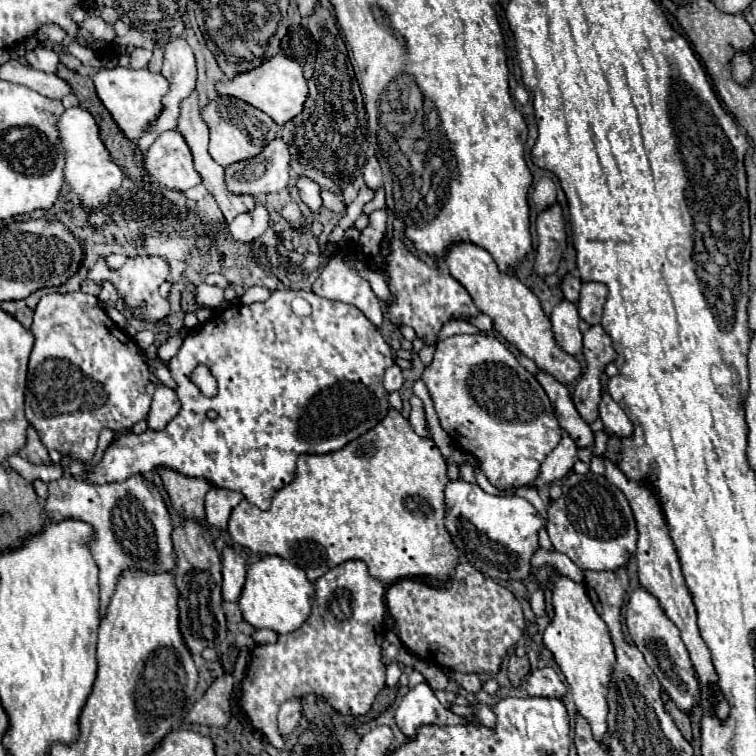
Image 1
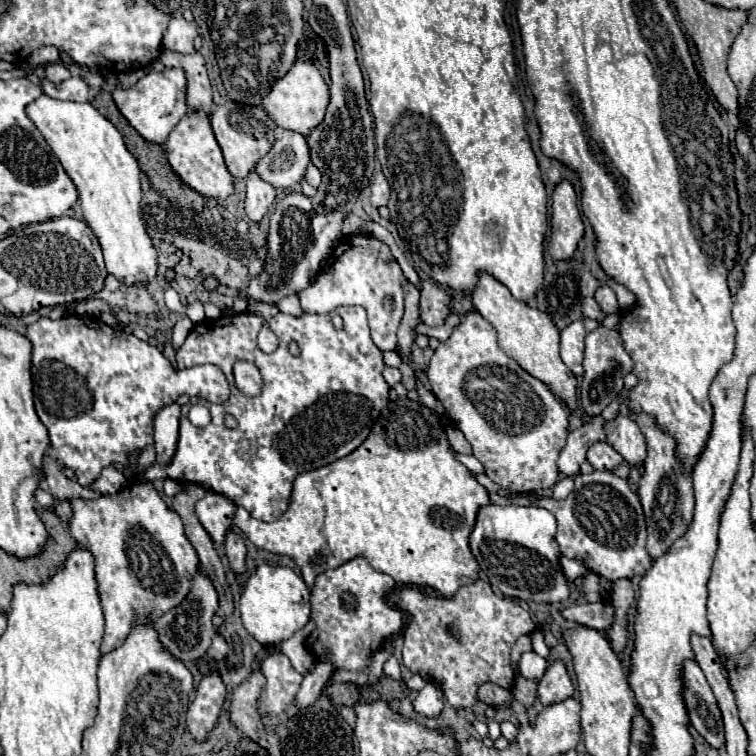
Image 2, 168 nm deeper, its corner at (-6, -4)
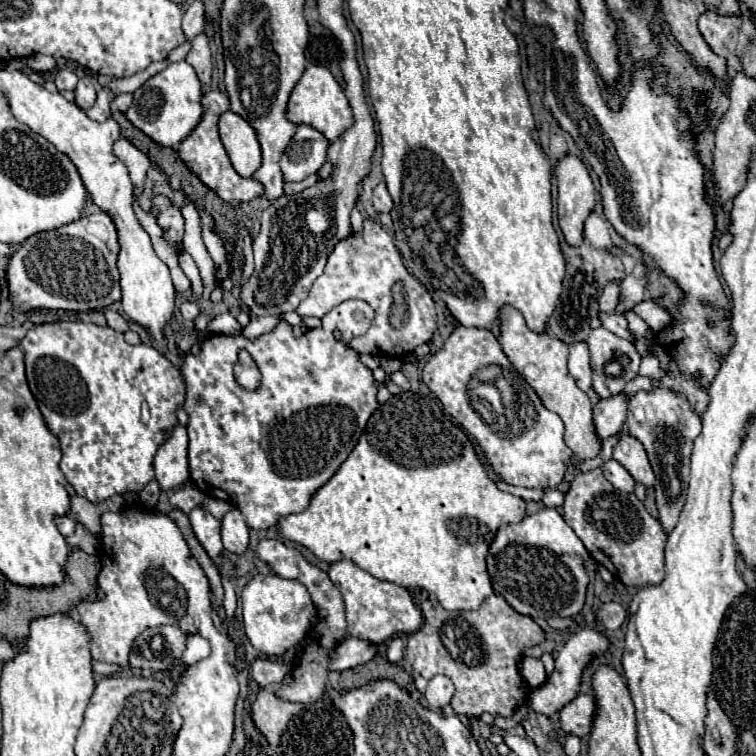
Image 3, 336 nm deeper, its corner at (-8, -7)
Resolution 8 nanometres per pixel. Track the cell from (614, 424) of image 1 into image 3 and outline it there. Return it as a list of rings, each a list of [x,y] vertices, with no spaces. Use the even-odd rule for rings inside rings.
[[[618,434],[618,444],[614,446],[614,460],[618,460],[636,482],[644,486],[654,484],[654,472],[650,468],[646,450],[642,442],[636,440],[634,436]]]

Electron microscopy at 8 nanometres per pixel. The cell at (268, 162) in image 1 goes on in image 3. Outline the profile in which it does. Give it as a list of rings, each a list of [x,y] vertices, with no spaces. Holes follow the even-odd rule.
[[[300,124],[280,158],[284,180],[300,182],[310,174],[316,174],[326,162],[326,146],[328,142],[318,130]]]

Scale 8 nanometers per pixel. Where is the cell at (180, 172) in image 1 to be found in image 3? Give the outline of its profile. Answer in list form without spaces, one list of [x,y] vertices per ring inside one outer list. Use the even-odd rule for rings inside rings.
[[[210,90],[202,96],[202,118],[198,122],[198,126],[180,142],[178,146],[178,156],[180,160],[200,178],[202,184],[206,184],[210,190],[214,190],[224,202],[228,204],[240,204],[240,202],[248,202],[254,198],[262,196],[262,188],[260,184],[256,184],[256,180],[252,178],[242,178],[230,164],[228,154],[220,142],[218,136],[218,118],[222,112],[228,110],[228,96],[220,90]]]

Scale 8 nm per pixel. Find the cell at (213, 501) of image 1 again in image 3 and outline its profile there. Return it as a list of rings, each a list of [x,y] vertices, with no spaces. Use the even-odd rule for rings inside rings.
[[[194,508],[188,514],[188,518],[194,528],[196,538],[200,540],[200,544],[204,546],[208,556],[210,558],[220,556],[220,552],[224,550],[222,540],[220,540],[220,520],[214,518],[210,512],[206,512],[204,508]]]

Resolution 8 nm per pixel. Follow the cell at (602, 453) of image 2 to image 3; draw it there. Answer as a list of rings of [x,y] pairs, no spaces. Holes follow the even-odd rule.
[[[616,460],[604,462],[602,472],[604,472],[604,478],[606,478],[612,486],[616,486],[616,488],[620,488],[620,490],[624,490],[624,492],[632,492],[632,490],[634,490],[634,478],[632,478],[632,476],[628,474],[628,470],[626,470],[622,464],[618,464]]]

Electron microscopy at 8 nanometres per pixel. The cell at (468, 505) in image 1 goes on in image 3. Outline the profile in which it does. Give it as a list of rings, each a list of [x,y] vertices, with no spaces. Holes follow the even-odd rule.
[[[542,508],[536,514],[524,516],[524,520],[518,524],[500,526],[488,548],[486,564],[488,564],[488,574],[496,594],[504,596],[506,602],[516,612],[546,620],[550,616],[570,618],[582,610],[584,598],[586,598],[586,586],[588,586],[588,574],[582,566],[582,560],[586,556],[588,556],[588,550],[584,548],[584,544],[580,544],[580,538],[572,532],[572,528],[564,524],[564,518],[558,514],[558,510]]]

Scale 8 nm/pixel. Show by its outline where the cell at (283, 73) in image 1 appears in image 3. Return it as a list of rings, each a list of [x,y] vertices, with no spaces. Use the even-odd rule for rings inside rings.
[[[308,66],[302,74],[302,78],[296,82],[288,106],[286,106],[286,120],[294,122],[294,124],[306,124],[316,128],[318,132],[324,134],[326,140],[336,140],[336,136],[340,136],[340,132],[344,132],[344,128],[348,128],[348,124],[352,124],[352,110],[350,104],[344,96],[342,86],[334,80],[334,76],[330,74],[328,68],[324,66]]]

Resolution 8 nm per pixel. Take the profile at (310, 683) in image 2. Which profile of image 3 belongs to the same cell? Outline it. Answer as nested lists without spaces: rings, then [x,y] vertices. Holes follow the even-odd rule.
[[[348,638],[348,640],[340,642],[330,654],[328,670],[342,672],[342,670],[350,670],[350,668],[356,668],[360,664],[370,662],[376,654],[376,646],[374,646],[374,650],[372,650],[372,646],[374,644],[358,640],[358,638]]]

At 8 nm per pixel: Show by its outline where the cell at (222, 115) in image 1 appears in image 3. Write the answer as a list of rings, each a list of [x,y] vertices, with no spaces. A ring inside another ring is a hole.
[[[230,110],[220,116],[218,128],[234,170],[240,176],[250,178],[262,164],[262,148],[258,132],[242,116]]]

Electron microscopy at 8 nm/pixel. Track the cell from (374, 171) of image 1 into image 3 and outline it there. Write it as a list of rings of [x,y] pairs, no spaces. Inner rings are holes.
[[[380,182],[374,188],[374,208],[376,208],[376,212],[390,212],[392,210],[392,198],[390,198],[384,182]]]

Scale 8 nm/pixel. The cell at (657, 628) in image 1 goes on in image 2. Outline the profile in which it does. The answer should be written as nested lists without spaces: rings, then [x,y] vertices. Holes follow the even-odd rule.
[[[686,661],[684,665],[686,677],[686,707],[694,729],[706,739],[706,743],[714,749],[724,747],[724,723],[712,689],[702,673],[702,669],[694,661]]]

